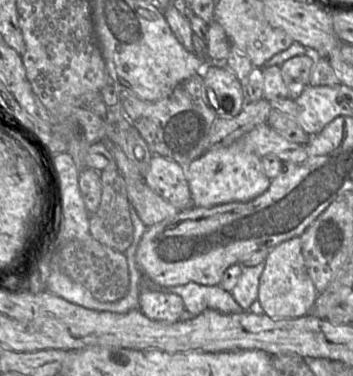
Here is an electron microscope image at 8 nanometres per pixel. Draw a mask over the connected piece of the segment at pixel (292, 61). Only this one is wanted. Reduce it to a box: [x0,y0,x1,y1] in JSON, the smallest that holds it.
[281,51,316,99]

